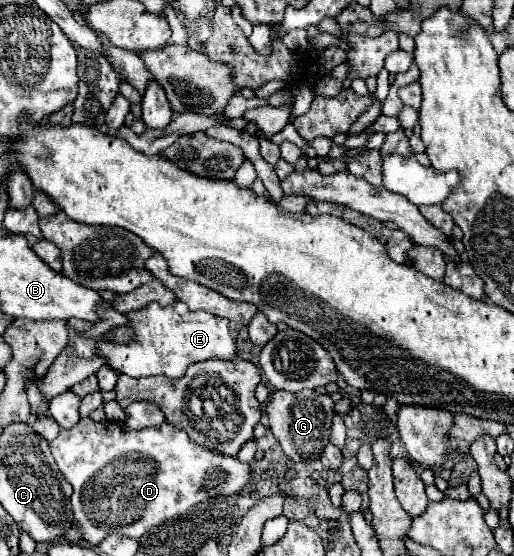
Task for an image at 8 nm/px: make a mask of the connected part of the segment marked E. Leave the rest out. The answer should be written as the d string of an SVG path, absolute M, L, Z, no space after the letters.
M173 302L171 306L149 304L143 310L129 312L129 326L133 326L137 340L133 344L113 344L99 342L99 354L107 358L107 364L127 376L155 376L163 374L169 378L181 378L189 364L201 360L233 360L237 358L237 342L231 334L227 320L209 314L193 312L183 302Z

